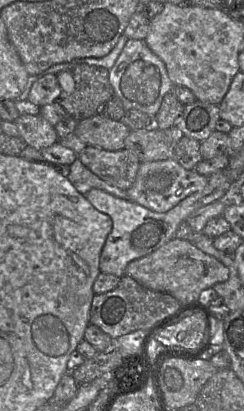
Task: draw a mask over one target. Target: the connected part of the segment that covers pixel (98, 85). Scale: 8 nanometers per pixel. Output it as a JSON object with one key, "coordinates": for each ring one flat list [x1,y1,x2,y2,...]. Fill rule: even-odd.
{"coordinates":[[78,64,71,70,75,80,72,93,61,92,57,102,77,120,104,112,105,104,114,95,109,70,96,65]]}

